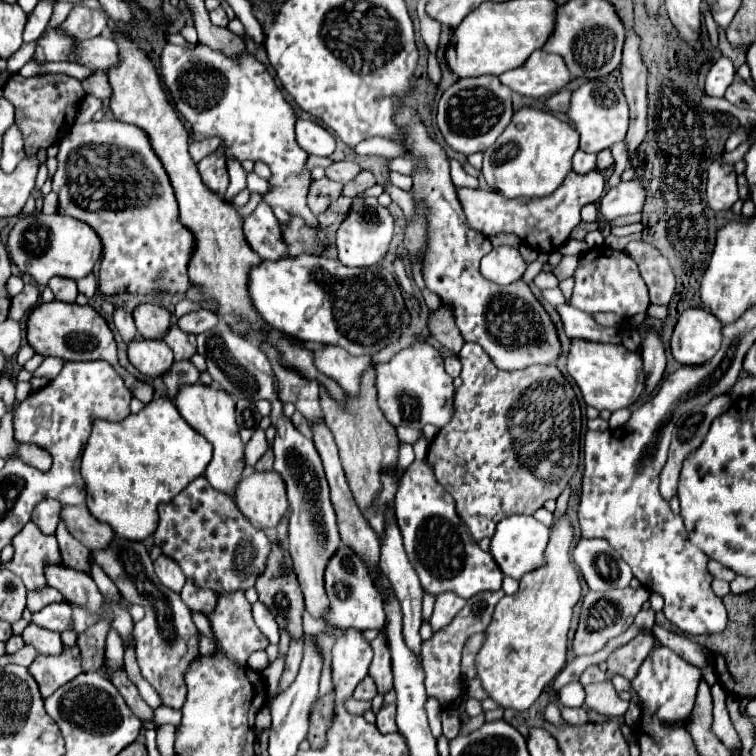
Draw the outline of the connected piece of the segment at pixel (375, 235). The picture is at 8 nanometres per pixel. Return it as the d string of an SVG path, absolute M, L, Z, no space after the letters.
M355 198L347 218L337 228L337 236L335 236L337 258L345 266L369 268L373 264L379 264L385 258L391 238L393 238L393 216L391 216L391 212L385 206L381 206L377 202L377 198Z

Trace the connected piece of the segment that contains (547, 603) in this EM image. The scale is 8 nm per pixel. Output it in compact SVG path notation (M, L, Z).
M563 516L555 528L551 528L551 540L545 550L545 564L541 568L535 568L533 572L527 572L521 578L519 592L513 596L505 596L493 614L493 620L489 628L485 628L485 642L481 650L475 656L475 668L477 678L481 680L483 690L491 700L495 700L501 708L511 708L515 712L525 712L529 706L539 698L543 688L557 676L557 672L563 668L567 658L567 630L571 622L573 606L581 598L581 584L577 570L571 562L571 542L573 542L573 528L571 522Z

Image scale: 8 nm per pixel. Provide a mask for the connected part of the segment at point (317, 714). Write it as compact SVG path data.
M325 694L319 696L313 704L313 710L309 714L309 732L307 732L307 740L311 744L311 748L321 748L321 744L325 744L325 732L331 726L331 718L333 718L333 694Z

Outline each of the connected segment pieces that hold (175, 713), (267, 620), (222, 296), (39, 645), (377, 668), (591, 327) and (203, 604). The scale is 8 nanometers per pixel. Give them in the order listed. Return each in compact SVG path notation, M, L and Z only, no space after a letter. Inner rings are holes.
M161 706L155 710L155 718L161 722L161 724L181 724L181 710L177 708L169 708L169 706Z
M255 602L255 604L253 604L253 618L255 618L257 628L259 628L259 630L265 634L265 638L269 640L269 644L277 644L277 642L279 642L279 628L277 628L275 618L271 616L271 612L267 610L265 604L261 604L261 602Z
M123 30L111 32L111 40L115 40L115 44L119 48L119 64L115 64L107 70L109 84L111 84L111 112L113 112L115 120L119 120L119 122L129 122L137 128L141 126L141 130L149 136L151 148L157 154L157 158L161 160L161 164L171 180L171 186L173 186L173 192L175 192L175 198L179 204L181 224L187 226L195 238L193 256L189 260L189 280L195 286L201 286L205 296L213 296L219 302L219 312L227 324L231 324L239 332L269 330L267 340L281 350L283 364L297 368L297 372L305 374L307 378L317 378L319 384L327 386L331 396L341 400L345 396L345 392L339 388L339 384L335 384L333 380L329 380L325 374L321 374L315 368L313 354L305 348L295 346L291 336L285 336L279 330L269 328L253 310L249 294L247 294L247 272L249 272L249 268L259 264L261 258L245 240L243 218L233 208L233 204L225 202L225 198L221 198L215 192L209 192L209 188L205 188L201 174L197 172L197 164L193 162L193 158L189 154L189 138L191 138L189 130L183 126L177 110L171 106L167 94L163 90L161 78L157 74L157 68L155 68L153 60L149 58L149 54L143 48L139 48L129 38L129 34ZM237 316L243 316L247 322L245 324L237 322Z
M29 624L25 630L23 630L23 640L33 644L35 650L43 656L55 656L55 654L61 654L63 652L63 642L59 638L57 632L49 632L45 628L37 628L35 624Z
M379 630L379 636L371 642L371 648L375 652L369 676L375 680L381 694L385 694L389 688L393 688L393 676L391 676L391 664L389 664L389 648L385 648L385 630Z
M559 304L555 310L561 316L563 330L569 338L583 338L593 342L621 342L621 334L617 328L603 328L589 314L569 304Z
M187 582L181 590L181 598L183 602L205 616L205 612L209 612L209 608L213 608L213 604L217 602L217 594L213 590L201 590L201 588L195 588L193 582Z

